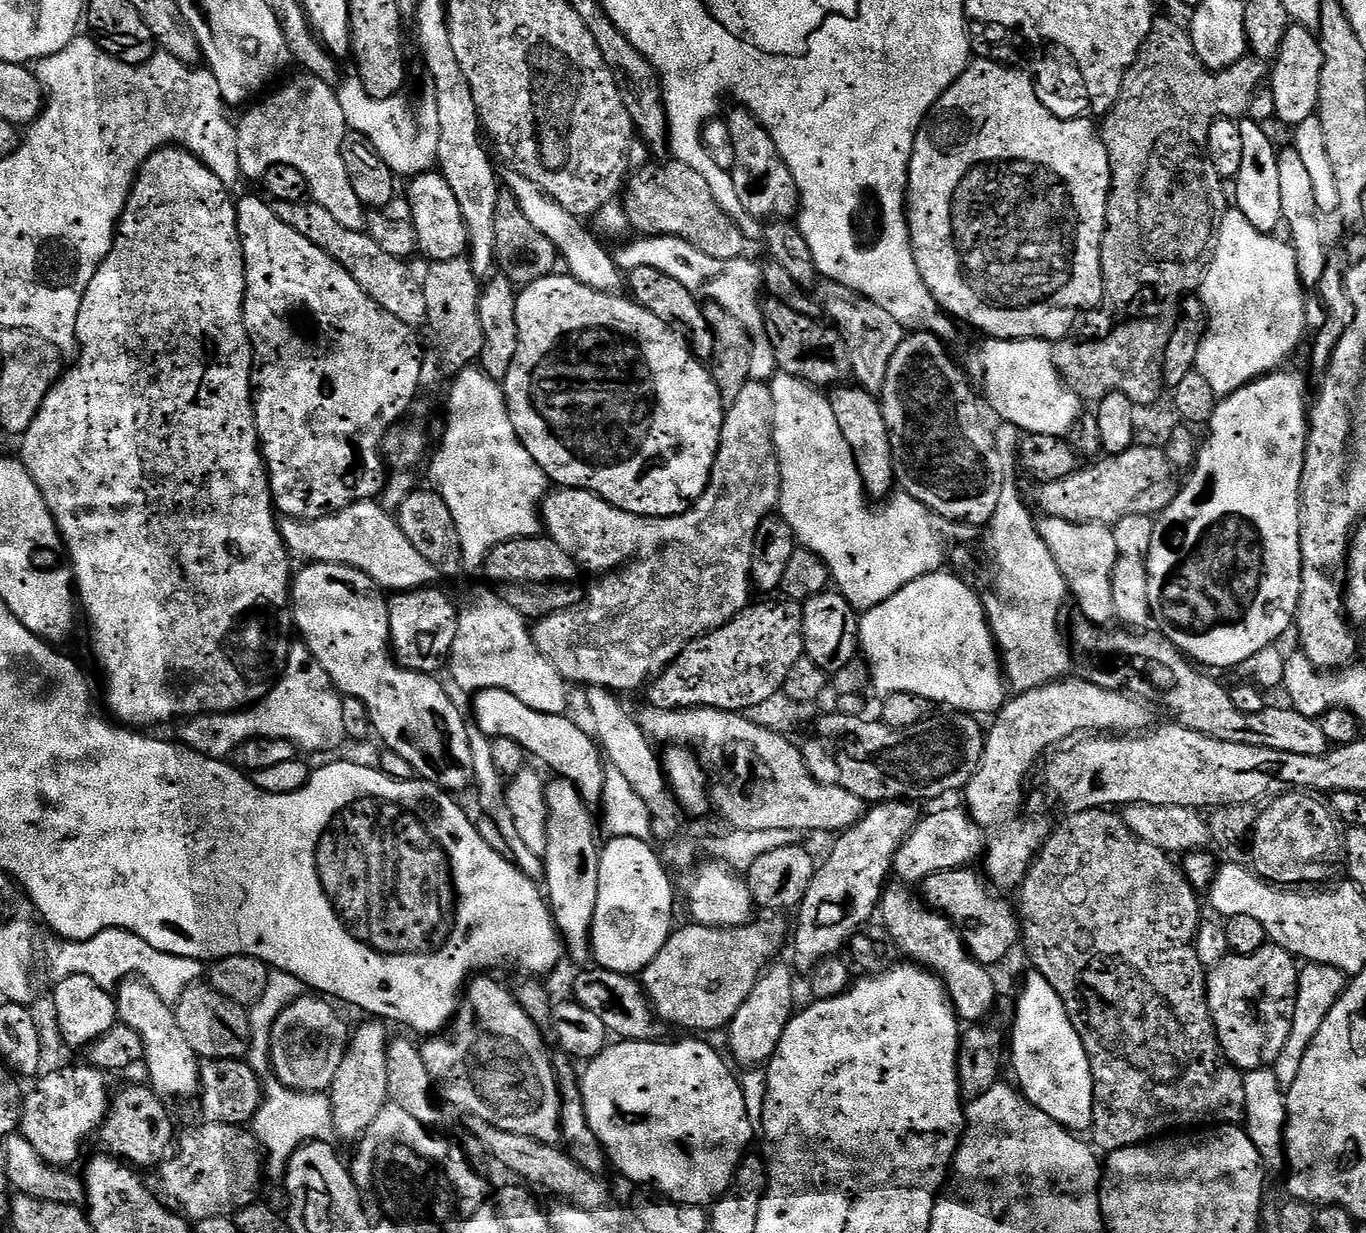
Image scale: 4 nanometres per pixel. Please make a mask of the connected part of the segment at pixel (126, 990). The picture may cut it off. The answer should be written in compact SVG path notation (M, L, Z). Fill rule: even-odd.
M129 978L115 989L116 1015L119 1023L138 1030L138 1036L144 1043L143 1067L148 1067L148 1080L153 1092L165 1101L188 1100L200 1090L200 1057L190 1050L182 1029L178 1027L178 1018L173 1005L162 1002L154 990L139 978Z

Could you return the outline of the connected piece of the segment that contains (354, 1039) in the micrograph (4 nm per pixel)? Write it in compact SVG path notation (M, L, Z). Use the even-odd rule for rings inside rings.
M372 1018L360 1029L353 1031L348 1044L348 1052L342 1058L342 1066L338 1074L334 1074L334 1082L330 1089L332 1113L336 1123L336 1136L355 1141L363 1137L368 1127L378 1118L378 1114L389 1103L386 1086L386 1068L388 1066L389 1025L379 1019Z

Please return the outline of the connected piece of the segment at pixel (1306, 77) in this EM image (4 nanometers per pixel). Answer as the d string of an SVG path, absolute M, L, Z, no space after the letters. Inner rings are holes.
M1289 26L1282 38L1274 63L1270 68L1270 84L1272 80L1272 104L1276 107L1276 116L1284 124L1295 126L1310 118L1317 111L1318 86L1322 74L1322 46L1314 35L1313 29Z

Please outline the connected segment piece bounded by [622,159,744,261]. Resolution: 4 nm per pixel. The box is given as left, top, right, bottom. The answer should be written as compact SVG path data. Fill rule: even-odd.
M673 159L671 163L649 162L631 173L622 196L629 225L633 229L636 227L640 236L676 236L715 259L741 259L744 254L739 249L742 245L741 228L715 202L713 191L703 185L698 170L690 170L682 160ZM660 200L672 200L672 208L660 212Z

